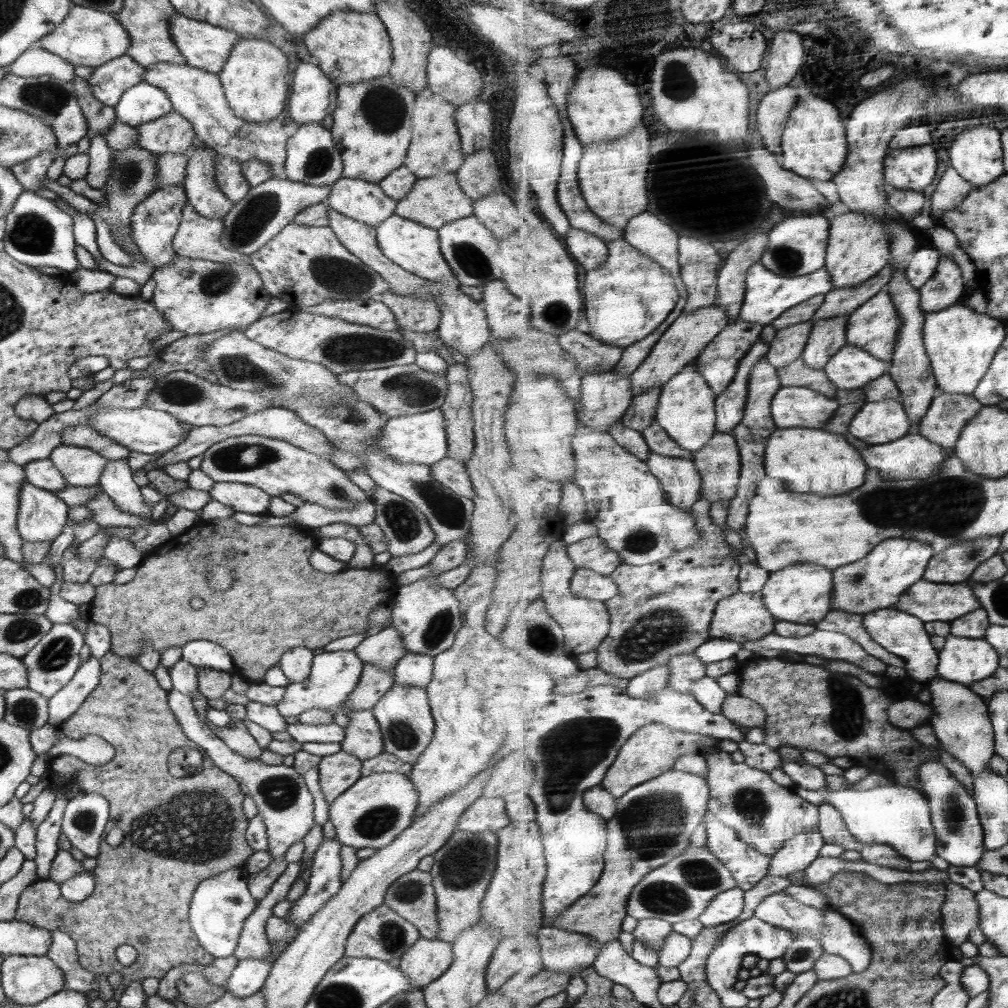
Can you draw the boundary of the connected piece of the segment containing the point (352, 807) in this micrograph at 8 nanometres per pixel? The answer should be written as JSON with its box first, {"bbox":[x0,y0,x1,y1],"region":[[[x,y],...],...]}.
{"bbox":[329,772,418,850],"region":[[[376,772],[361,776],[329,804],[329,820],[334,825],[336,840],[353,850],[378,850],[388,846],[415,820],[418,797],[414,783],[407,775],[398,772]]]}

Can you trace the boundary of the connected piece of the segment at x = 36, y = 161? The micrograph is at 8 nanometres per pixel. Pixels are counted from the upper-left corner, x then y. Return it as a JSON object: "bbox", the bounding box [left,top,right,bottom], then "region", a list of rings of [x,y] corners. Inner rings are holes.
{"bbox":[10,148,66,191],"region":[[[56,148],[54,151],[19,162],[10,169],[24,191],[36,191],[43,188],[43,180],[47,178],[46,171],[53,160],[56,157],[66,156],[66,154],[66,149]]]}

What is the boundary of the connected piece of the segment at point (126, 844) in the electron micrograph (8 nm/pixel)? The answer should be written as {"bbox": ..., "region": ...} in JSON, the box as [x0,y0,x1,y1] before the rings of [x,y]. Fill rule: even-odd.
{"bbox":[15,650,254,1000],"region":[[[112,650],[99,661],[102,672],[98,686],[80,708],[58,728],[68,738],[74,740],[86,736],[103,738],[115,748],[116,756],[110,762],[96,766],[75,756],[62,754],[53,757],[48,767],[51,769],[52,788],[66,788],[67,785],[77,782],[80,791],[96,793],[108,800],[110,818],[103,836],[106,837],[112,829],[119,828],[124,831],[124,840],[116,848],[109,846],[105,839],[100,842],[97,865],[91,871],[95,878],[95,888],[90,897],[79,903],[70,902],[61,896],[60,885],[56,882],[38,880],[20,894],[15,920],[50,931],[68,933],[68,936],[75,940],[79,964],[92,974],[106,976],[113,972],[122,974],[121,984],[113,990],[113,998],[118,1000],[130,983],[141,984],[145,978],[161,979],[176,965],[190,964],[200,967],[214,963],[215,957],[206,952],[192,932],[189,923],[191,898],[202,880],[214,878],[222,872],[228,872],[227,870],[231,868],[244,869],[254,851],[245,838],[249,821],[244,815],[245,796],[239,782],[216,767],[206,751],[184,734],[176,715],[169,707],[168,691],[160,688],[154,673],[145,670],[136,660],[116,656]],[[178,747],[185,750],[199,750],[203,754],[203,763],[195,774],[176,778],[168,772],[166,760],[170,752]],[[122,944],[132,946],[138,951],[138,960],[136,960],[138,964],[134,962],[132,966],[125,967],[118,963],[115,953],[118,946]]]}

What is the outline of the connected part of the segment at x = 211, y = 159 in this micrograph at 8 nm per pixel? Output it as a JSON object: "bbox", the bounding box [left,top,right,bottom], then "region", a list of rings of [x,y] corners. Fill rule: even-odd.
{"bbox":[183,142,233,220],"region":[[[198,142],[196,155],[187,159],[183,189],[187,202],[204,218],[223,220],[232,210],[233,202],[218,188],[215,160],[220,156],[203,142]]]}

